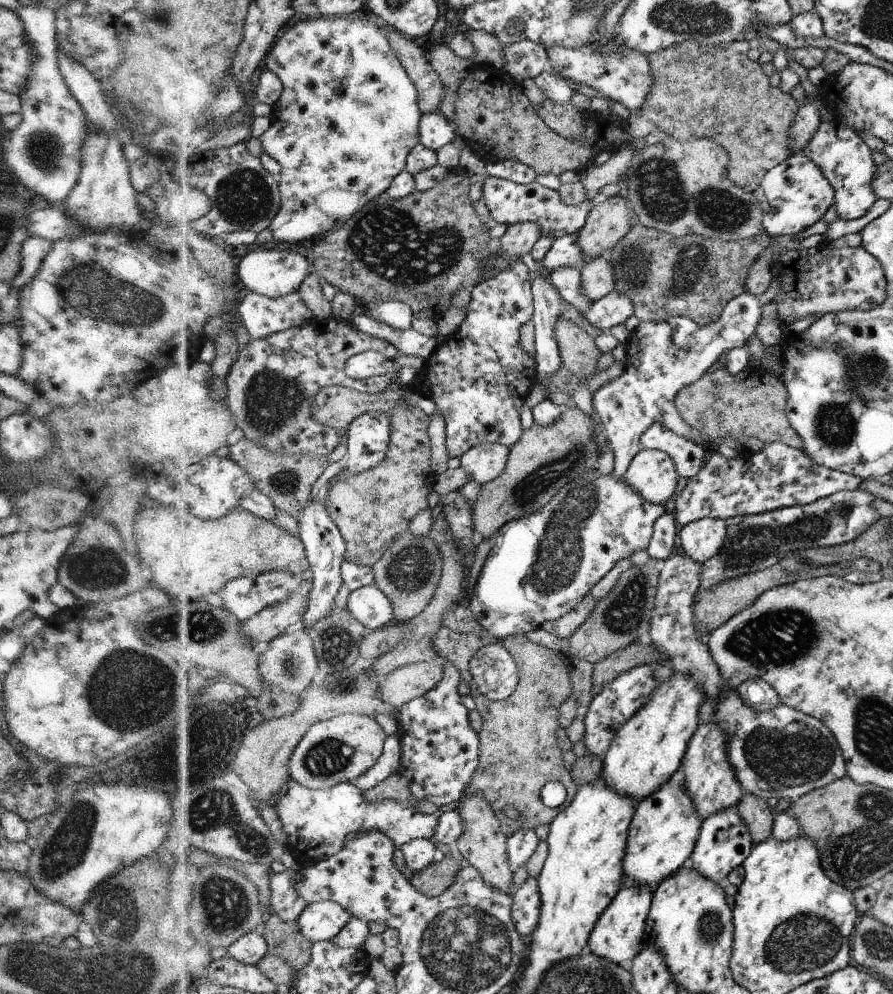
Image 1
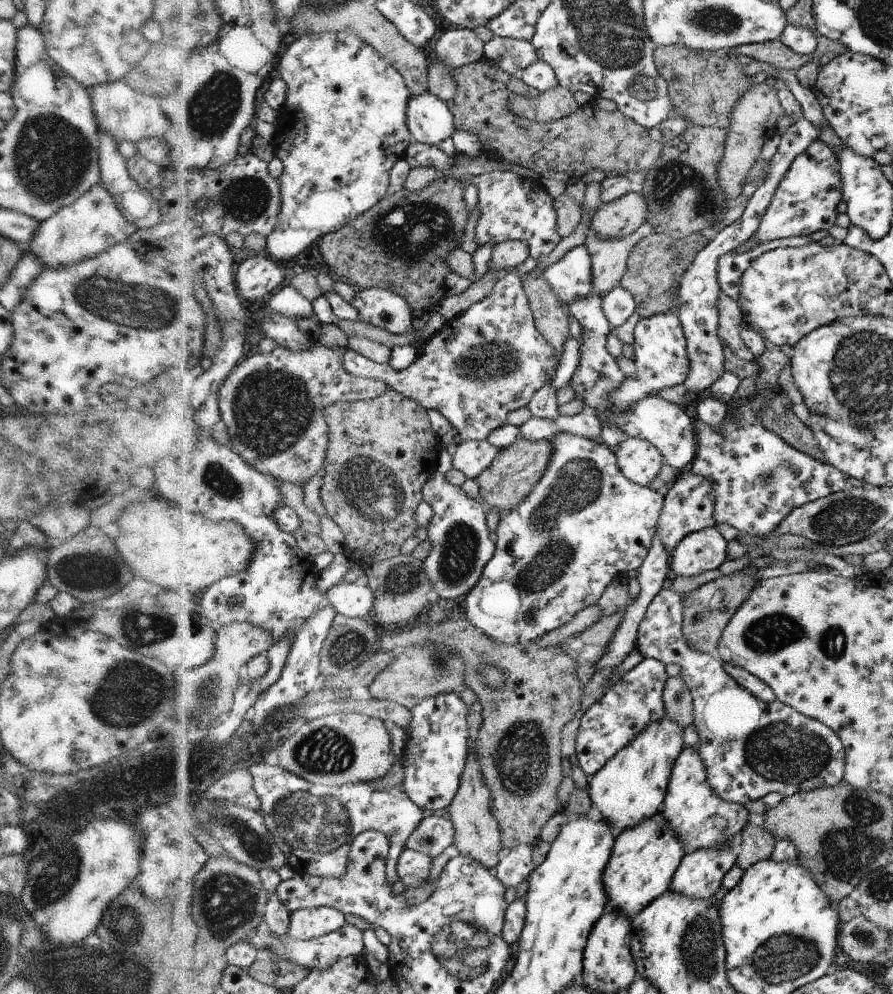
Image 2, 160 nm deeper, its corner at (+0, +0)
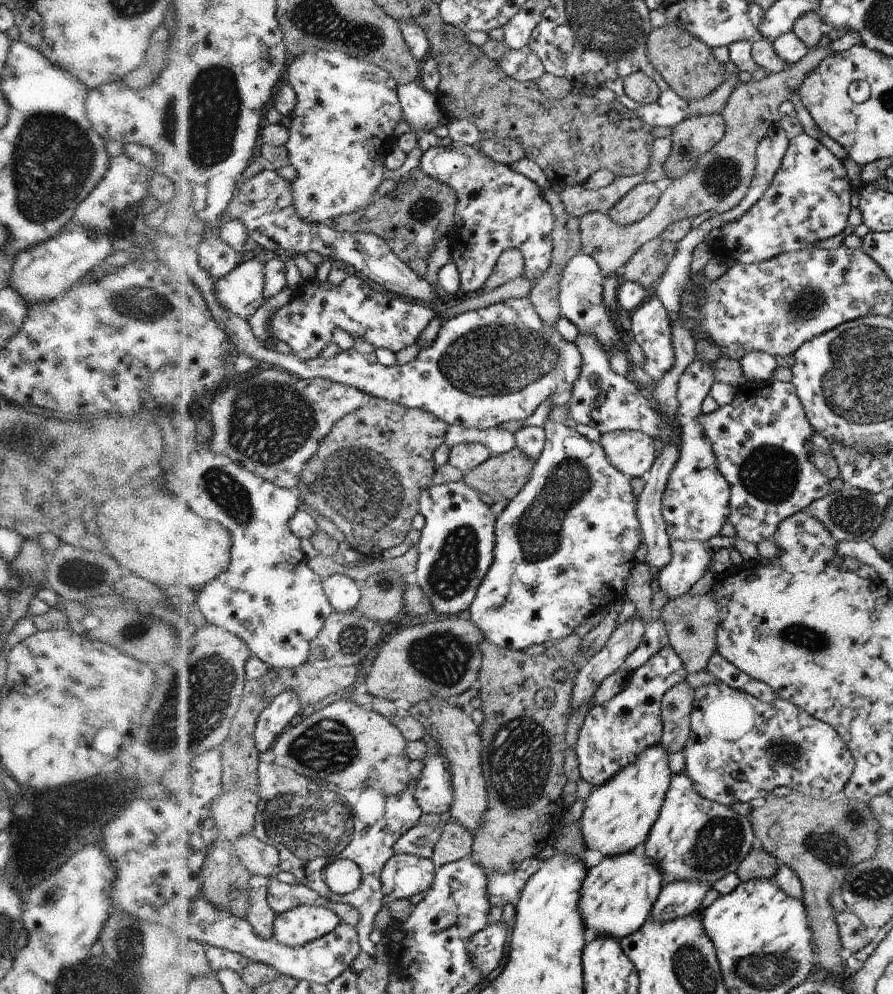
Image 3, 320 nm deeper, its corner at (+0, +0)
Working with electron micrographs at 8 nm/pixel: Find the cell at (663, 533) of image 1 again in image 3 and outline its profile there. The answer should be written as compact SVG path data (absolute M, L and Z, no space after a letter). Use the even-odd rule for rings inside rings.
M696 354L696 360L684 370L684 374L678 380L676 425L680 432L679 460L670 472L666 484L662 500L662 517L670 536L682 541L706 542L720 532L720 528L730 517L729 501L732 497L732 488L728 488L729 482L726 482L718 470L713 446L704 436L704 428L698 420L700 414L703 414L702 402L716 383L713 363L715 362L700 359Z

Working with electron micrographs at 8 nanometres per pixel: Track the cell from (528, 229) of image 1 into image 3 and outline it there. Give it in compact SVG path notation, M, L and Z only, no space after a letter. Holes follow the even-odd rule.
M516 248L507 249L498 258L493 274L490 274L490 277L486 280L481 292L488 293L510 282L510 280L523 279L524 272L526 272L524 252Z

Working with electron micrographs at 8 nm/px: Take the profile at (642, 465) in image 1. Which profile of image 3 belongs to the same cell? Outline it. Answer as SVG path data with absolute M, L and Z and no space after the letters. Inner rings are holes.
M640 430L602 433L599 444L606 452L609 462L630 478L642 478L656 462L654 440Z

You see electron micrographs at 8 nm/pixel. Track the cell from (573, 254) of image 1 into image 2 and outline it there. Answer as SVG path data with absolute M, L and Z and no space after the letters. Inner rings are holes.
M584 245L571 248L542 274L560 301L568 306L594 294L592 255Z

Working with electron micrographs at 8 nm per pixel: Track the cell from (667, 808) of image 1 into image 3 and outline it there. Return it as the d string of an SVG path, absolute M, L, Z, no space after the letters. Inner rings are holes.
M640 844L624 854L604 856L602 862L590 868L582 886L580 914L586 922L586 929L594 930L596 935L610 936L620 941L638 932L653 913L654 906L663 890L662 870L646 854L646 846Z

